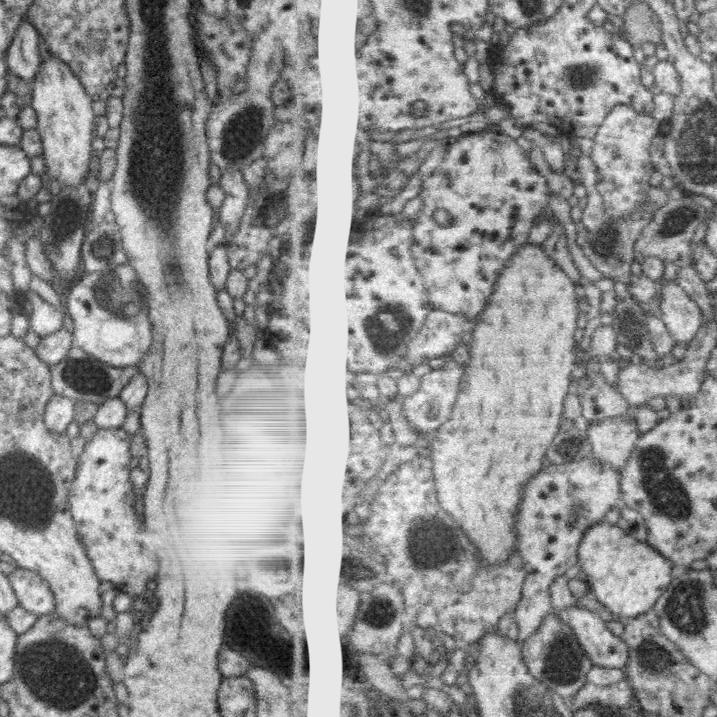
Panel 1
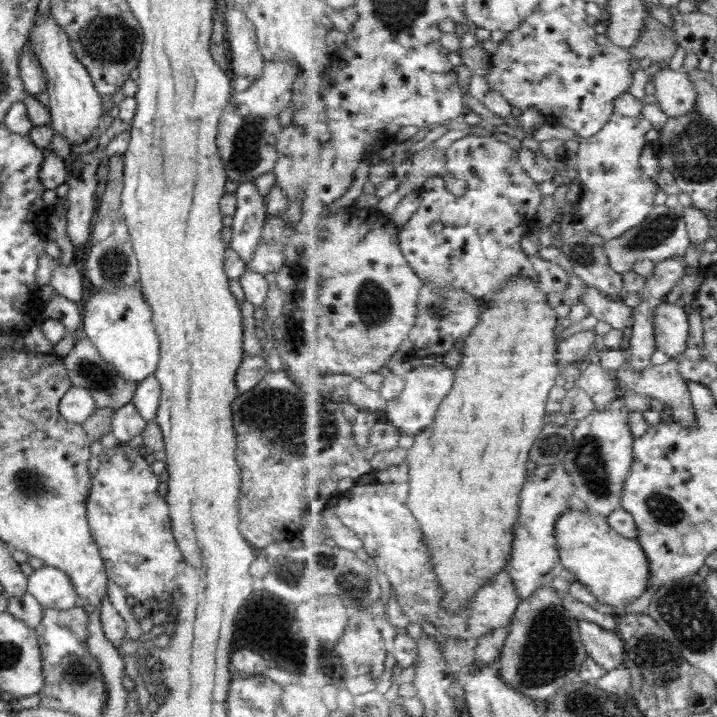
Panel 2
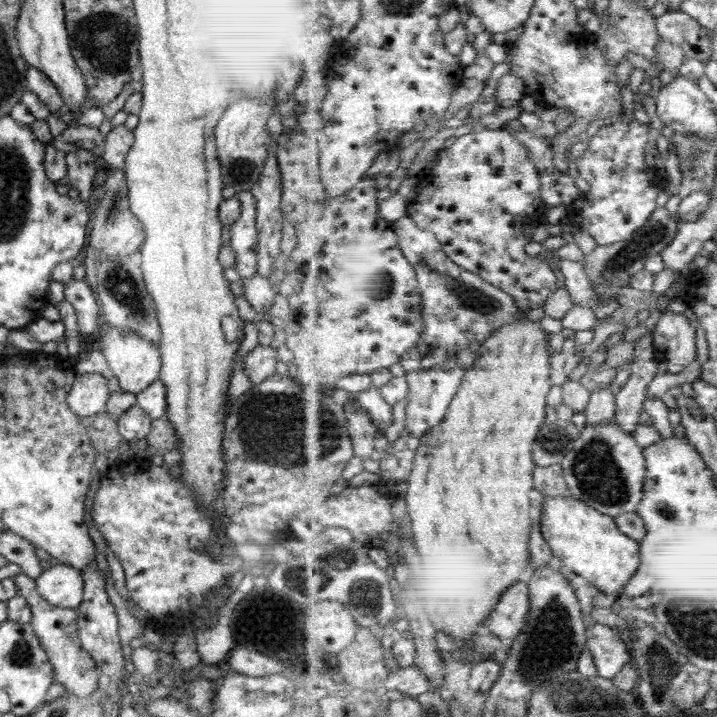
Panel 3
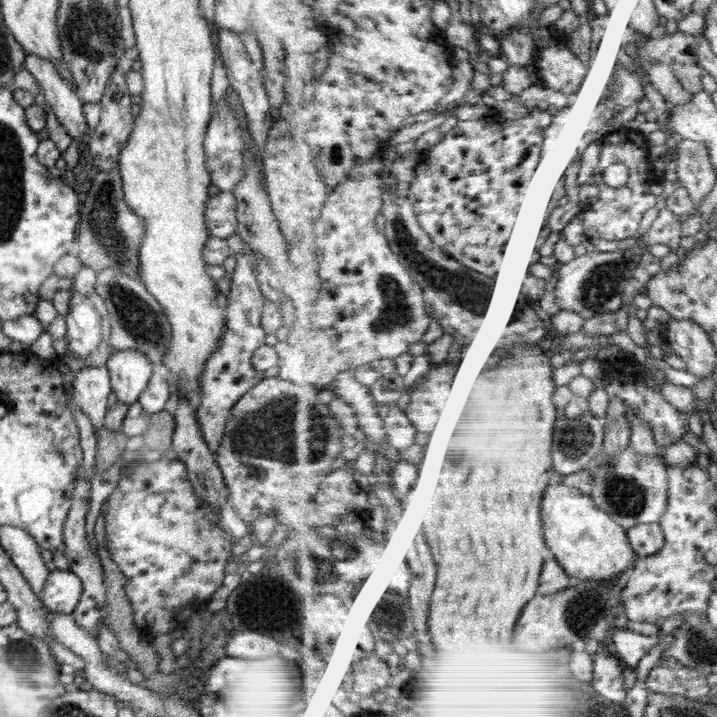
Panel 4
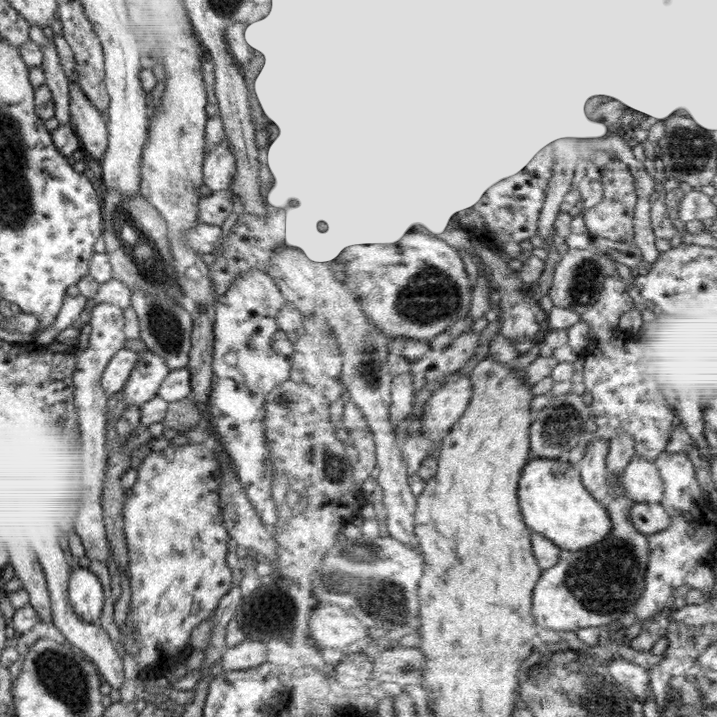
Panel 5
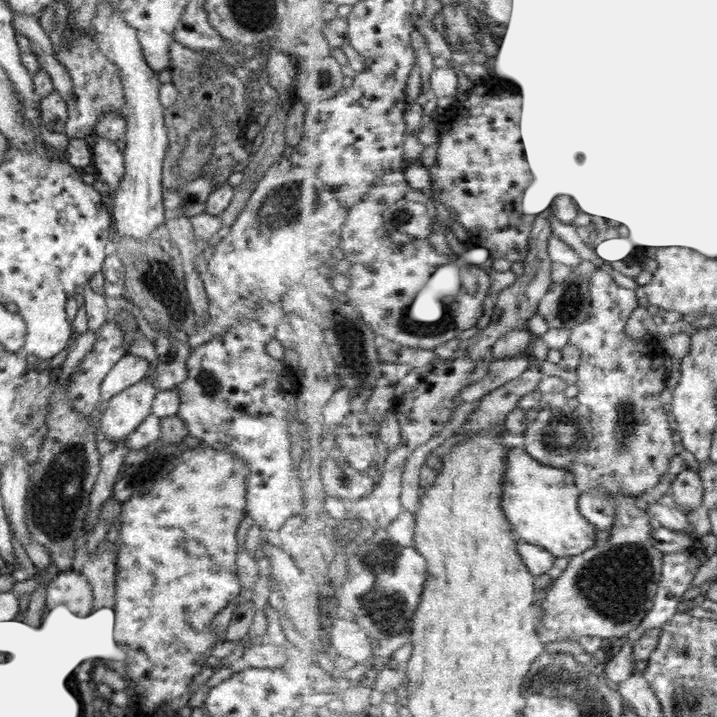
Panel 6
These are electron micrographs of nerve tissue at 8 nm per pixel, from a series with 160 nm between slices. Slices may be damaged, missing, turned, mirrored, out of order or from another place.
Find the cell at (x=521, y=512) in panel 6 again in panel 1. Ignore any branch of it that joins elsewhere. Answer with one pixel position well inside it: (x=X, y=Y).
(x=628, y=577)

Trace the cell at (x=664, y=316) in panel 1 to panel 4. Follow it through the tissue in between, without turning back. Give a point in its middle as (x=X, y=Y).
(x=690, y=342)

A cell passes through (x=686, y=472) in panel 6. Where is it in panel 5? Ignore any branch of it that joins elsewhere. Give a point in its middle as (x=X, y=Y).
(x=682, y=555)

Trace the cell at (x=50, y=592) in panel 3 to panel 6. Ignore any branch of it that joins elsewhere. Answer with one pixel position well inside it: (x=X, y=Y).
(x=69, y=595)

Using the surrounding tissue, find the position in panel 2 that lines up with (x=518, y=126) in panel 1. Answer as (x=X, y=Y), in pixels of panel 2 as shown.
(x=504, y=126)

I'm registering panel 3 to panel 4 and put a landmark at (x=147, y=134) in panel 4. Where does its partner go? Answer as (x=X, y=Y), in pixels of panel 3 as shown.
(x=159, y=146)

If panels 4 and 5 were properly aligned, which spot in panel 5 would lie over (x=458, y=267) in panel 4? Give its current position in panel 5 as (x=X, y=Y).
(x=489, y=255)

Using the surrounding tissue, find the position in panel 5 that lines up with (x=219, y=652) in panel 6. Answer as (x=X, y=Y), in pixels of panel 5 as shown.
(x=216, y=654)

